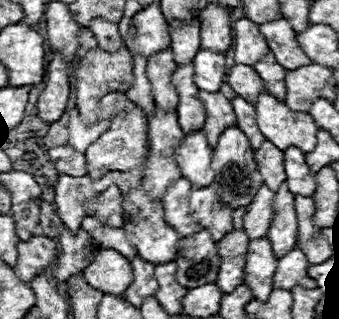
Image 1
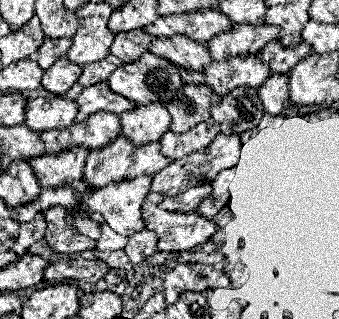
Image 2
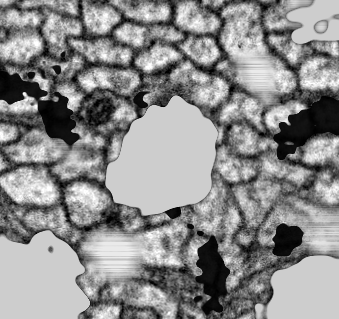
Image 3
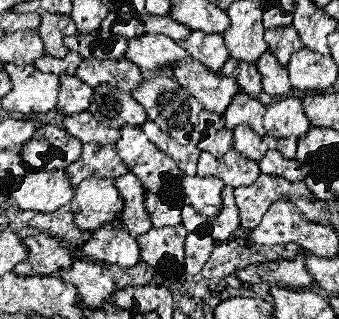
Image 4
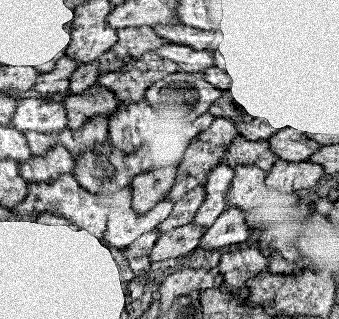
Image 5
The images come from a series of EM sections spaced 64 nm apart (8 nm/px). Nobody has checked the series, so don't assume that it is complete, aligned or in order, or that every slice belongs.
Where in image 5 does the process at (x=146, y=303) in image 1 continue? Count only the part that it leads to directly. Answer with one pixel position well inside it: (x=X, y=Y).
(x=290, y=144)

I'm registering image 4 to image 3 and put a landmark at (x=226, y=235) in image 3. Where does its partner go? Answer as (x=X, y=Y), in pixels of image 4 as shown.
(x=222, y=233)

